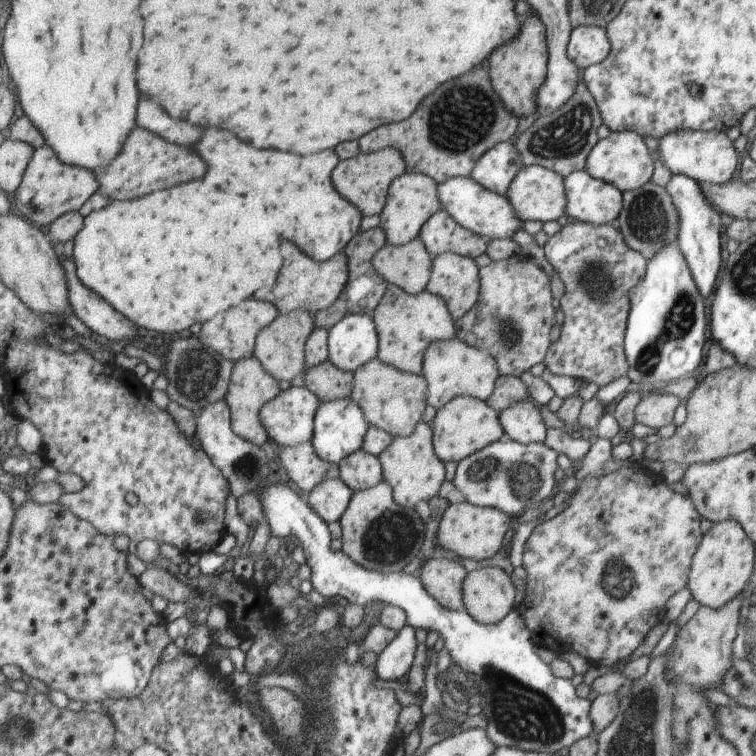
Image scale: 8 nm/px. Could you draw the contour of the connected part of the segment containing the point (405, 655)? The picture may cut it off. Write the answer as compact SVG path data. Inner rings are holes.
M405 624L396 632L391 644L377 655L373 668L379 681L399 683L399 680L407 675L415 652L414 634L415 628Z

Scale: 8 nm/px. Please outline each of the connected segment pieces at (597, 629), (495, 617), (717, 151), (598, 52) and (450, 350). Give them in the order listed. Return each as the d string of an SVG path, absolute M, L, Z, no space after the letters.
M632 458L629 466L619 467L613 472L599 477L589 477L579 484L576 482L575 488L577 488L576 491L568 494L567 506L549 520L534 526L528 539L523 544L521 566L527 574L527 586L525 597L517 605L516 610L525 620L525 626L529 629L529 632L533 632L534 639L538 643L543 642L545 636L547 638L551 636L553 644L559 648L561 638L563 638L563 644L567 642L567 644L579 646L577 653L584 657L590 665L597 667L611 666L621 659L629 657L635 648L640 646L645 632L649 632L651 626L659 622L659 616L663 612L665 602L669 600L672 594L686 586L687 574L690 574L689 560L692 560L701 540L700 514L697 514L697 508L694 504L691 504L692 499L689 496L674 492L661 480L653 480L651 476L645 476L645 472L639 468L639 461Z
M480 567L465 575L464 611L481 624L497 622L513 600L513 584L500 567Z
M679 130L657 139L659 146L657 152L664 166L671 174L685 175L691 180L707 182L707 184L722 185L727 182L735 168L737 168L737 156L733 150L733 144L723 131L711 134L711 131Z
M593 25L572 27L567 44L569 60L579 70L600 63L611 50L611 42L607 42L607 39L603 27Z
M455 336L428 344L419 374L427 381L427 404L438 409L456 396L472 396L484 401L493 390L495 379L499 376L499 366L490 353L465 344Z

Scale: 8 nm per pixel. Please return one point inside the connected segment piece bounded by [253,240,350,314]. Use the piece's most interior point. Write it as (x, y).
(310, 285)

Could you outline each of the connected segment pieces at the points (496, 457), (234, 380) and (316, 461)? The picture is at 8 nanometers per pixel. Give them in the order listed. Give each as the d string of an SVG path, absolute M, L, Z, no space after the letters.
M503 436L495 442L487 444L483 448L476 450L472 455L461 459L457 465L452 478L454 488L459 490L464 496L464 500L478 507L493 507L511 516L515 512L526 510L529 506L537 506L543 498L551 496L553 490L553 474L555 474L555 454L554 450L547 448L545 443L521 444Z
M255 357L239 359L234 363L225 402L232 409L232 427L237 436L241 436L251 444L271 445L268 433L259 422L258 412L261 405L273 399L279 391L277 380L265 370Z
M310 441L282 447L277 454L283 475L303 492L309 492L323 479L337 479L339 465L321 460Z

